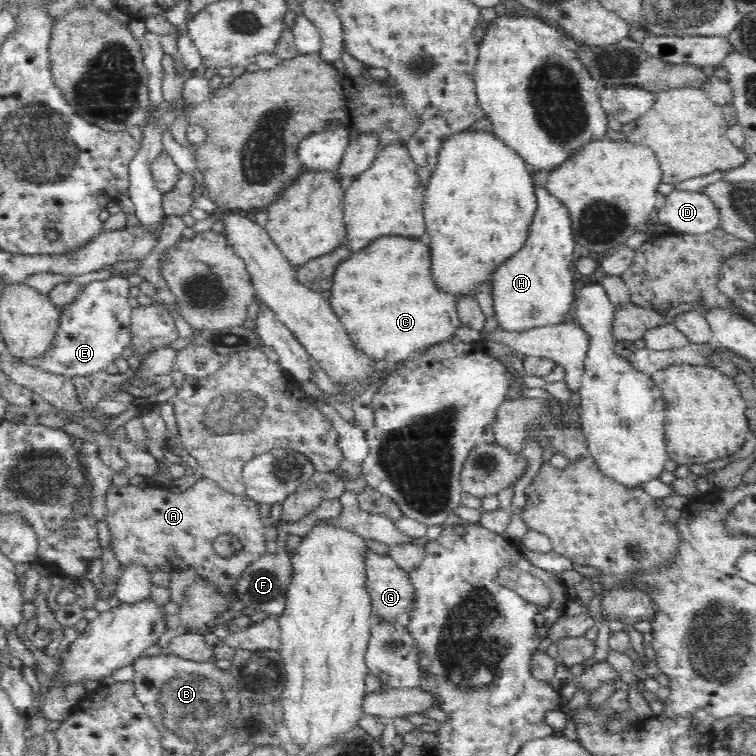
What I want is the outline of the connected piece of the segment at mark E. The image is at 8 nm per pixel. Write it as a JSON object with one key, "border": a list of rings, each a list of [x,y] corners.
{"border":[[[116,276],[106,281],[92,282],[89,285],[86,292],[78,296],[78,300],[61,314],[61,329],[58,330],[55,345],[46,353],[40,364],[44,371],[66,376],[71,380],[76,376],[89,376],[105,371],[109,364],[114,363],[124,354],[124,350],[133,344],[132,314],[136,304],[130,298],[127,277]]]}

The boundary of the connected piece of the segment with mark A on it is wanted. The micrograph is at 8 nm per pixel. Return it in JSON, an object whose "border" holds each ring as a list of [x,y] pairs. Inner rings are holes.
{"border":[[[202,478],[194,483],[194,486],[190,488],[190,490],[183,490],[183,492],[178,492],[178,494],[174,493],[171,489],[171,486],[164,487],[146,487],[140,488],[140,486],[132,486],[132,484],[128,484],[128,486],[109,486],[108,492],[106,492],[106,497],[104,498],[104,504],[106,505],[106,513],[104,520],[106,524],[108,524],[108,528],[110,530],[110,546],[112,553],[114,553],[114,558],[118,559],[118,563],[120,563],[120,568],[125,569],[126,567],[136,565],[138,567],[144,568],[144,571],[148,573],[148,575],[156,574],[156,572],[166,572],[166,574],[172,574],[172,572],[180,572],[180,570],[194,570],[198,579],[205,580],[208,587],[212,589],[212,592],[216,593],[216,595],[220,595],[222,597],[234,598],[236,596],[237,584],[238,581],[242,578],[243,572],[250,567],[254,561],[257,561],[262,555],[266,555],[266,537],[265,537],[265,521],[261,520],[261,516],[259,514],[259,504],[250,498],[244,499],[244,497],[238,497],[223,488],[220,488],[218,484],[208,480],[206,478]],[[218,535],[234,535],[235,537],[239,537],[241,541],[241,546],[237,550],[236,556],[224,557],[220,556],[215,551],[214,541]]]}

